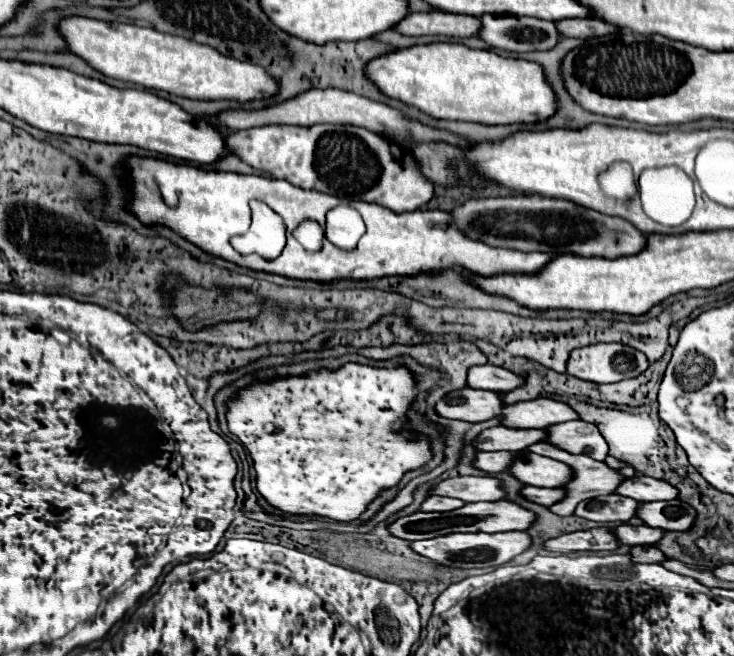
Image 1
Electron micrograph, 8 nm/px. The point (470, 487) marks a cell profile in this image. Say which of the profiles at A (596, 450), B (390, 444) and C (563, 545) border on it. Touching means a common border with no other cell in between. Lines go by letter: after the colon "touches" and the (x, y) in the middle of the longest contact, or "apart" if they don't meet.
A: apart
B: apart
C: apart

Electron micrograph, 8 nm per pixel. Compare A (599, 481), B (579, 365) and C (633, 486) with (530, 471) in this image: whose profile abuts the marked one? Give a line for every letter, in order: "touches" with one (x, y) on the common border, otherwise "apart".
A: touches (555, 459)
B: apart
C: apart

